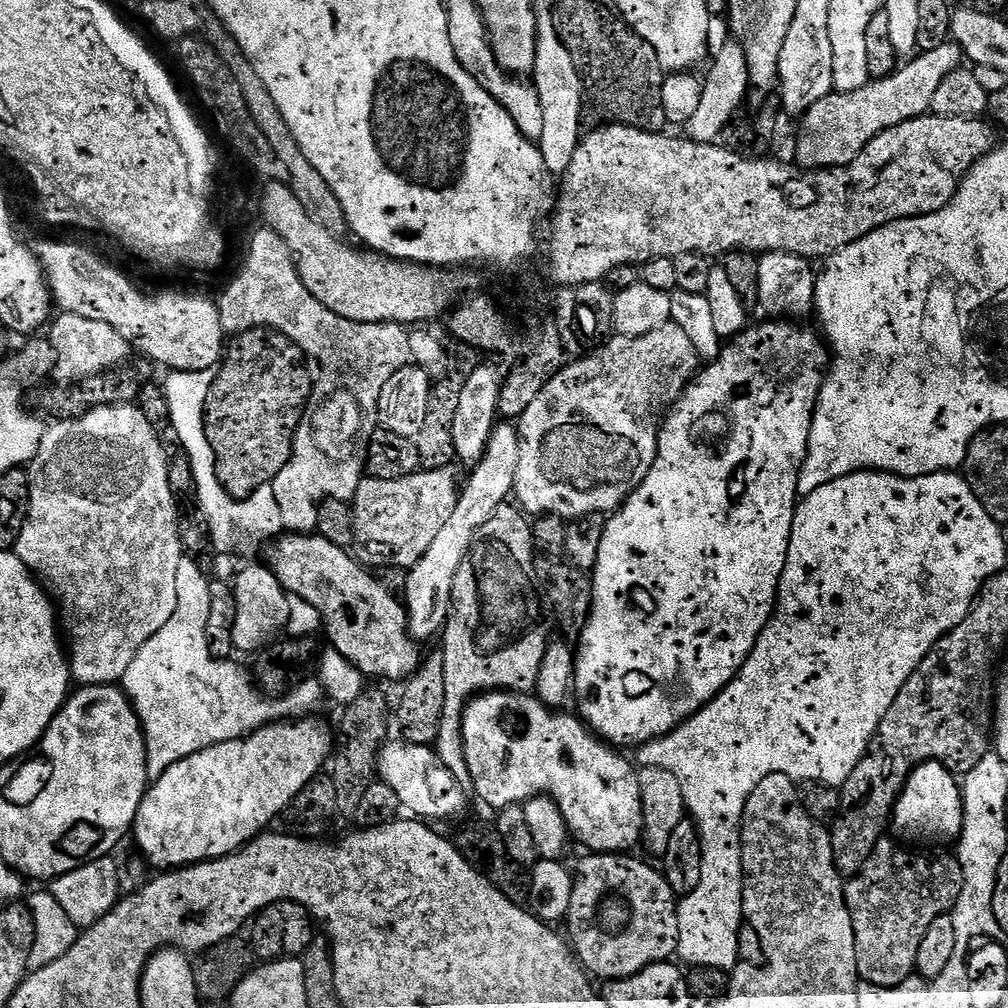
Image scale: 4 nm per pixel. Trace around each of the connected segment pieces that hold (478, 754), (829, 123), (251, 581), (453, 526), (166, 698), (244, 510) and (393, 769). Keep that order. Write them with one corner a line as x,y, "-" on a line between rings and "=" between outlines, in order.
486,692
477,695
469,700
467,708
464,709
464,725
462,726
462,738
464,739
464,753
466,754
466,766
468,767
468,780
476,791
476,796
484,804
489,804
492,810
499,810
511,804
523,804
525,800
535,800
537,796
545,794
556,794
560,783
564,780
564,821
568,824
568,831
573,837
576,836
585,844
587,851
592,854
610,852
613,854
624,854
635,844
639,845
642,840
644,823
642,822
642,802
640,801
640,787
636,777
637,769
633,761
628,760
627,755
621,754
615,747
609,746
599,736
595,735
591,728
584,723
579,715
563,716
565,713
560,710
553,710
543,704
539,698
532,694
521,694
518,692
=
949,42
938,46
938,50
913,55
905,64
908,65
897,67
891,76
881,80
869,79
868,84
849,92
834,90
822,98
822,102
814,102
799,121
795,163
809,170
841,168
854,162
854,158
858,158
858,154
862,154
865,146
882,134
882,130
890,130
890,126
898,126
903,120
929,115
934,94
938,86
942,86
942,78
961,67
962,53
959,45
=
252,564
244,568
234,579
236,590
236,613
234,614
234,630
232,646
237,653
259,653
273,643
288,627
290,618
290,596
272,573
271,567
=
497,423
493,428
484,457
476,467
467,473
468,481
463,481
459,489
454,514
450,514
446,526
434,537
434,543
422,558
410,569
407,569
408,581
404,584
403,603
408,613
408,634
413,640
423,642
439,633
448,622
448,612
452,609
452,591
454,577
458,574
458,566
462,566
462,558
466,558
466,550
470,550
470,542
474,542
474,534
513,495
514,478
518,470
518,450
520,434
515,423
=
184,556
178,562
177,571
177,605
170,622
154,634
154,638
142,646
135,655
134,662
130,662
130,670
126,670
122,687
124,693
132,701
140,719
140,729
144,731
146,742
146,766
149,781
162,778
174,762
182,762
182,758
190,758
190,754
198,754
198,750
206,750
215,744
241,740
265,728
273,722
284,722
289,718
308,718
320,703
325,703
324,688
319,679
309,678
298,687
284,695
272,699
265,698
251,671
239,668
233,662
221,662
210,654
209,644
206,642
206,625
210,616
210,584
209,577
204,576
203,570
193,557
=
217,369
202,371
172,372
168,384
163,385
164,397
170,406
170,418
174,422
174,430
178,430
178,438
184,447
191,464
194,498
198,500
203,523
208,529
209,543
214,552
226,554
234,551
242,542
245,533
252,542
271,541
279,537
285,529
282,522
282,510
274,496
272,484
262,486
254,494
242,500
233,500
222,486
217,476
216,459
213,447
206,438
204,410
209,386
216,377
=
400,738
385,743
376,763
378,778
398,794
398,802
405,813
428,822
456,816
464,808
464,792
461,781
456,780
435,751
427,744
409,744

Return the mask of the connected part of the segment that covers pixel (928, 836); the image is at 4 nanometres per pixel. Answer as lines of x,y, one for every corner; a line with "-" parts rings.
929,760
928,763
912,769
896,799
896,808
892,811
890,821
891,831
896,831
895,835
905,845
924,846
920,844
948,844
951,840
952,843
959,841
963,825
964,793
961,781
954,773
937,760

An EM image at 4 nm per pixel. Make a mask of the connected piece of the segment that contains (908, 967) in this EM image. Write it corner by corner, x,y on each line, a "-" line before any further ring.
891,839
878,841
870,858
866,858
866,866
862,866
860,873
851,877
844,886
846,906
854,926
854,946
861,981
879,988
897,988
916,972
918,946
926,930
930,930
930,922
939,916
949,915
955,909
964,885
964,868
955,855
923,856
920,853
923,851
909,850

